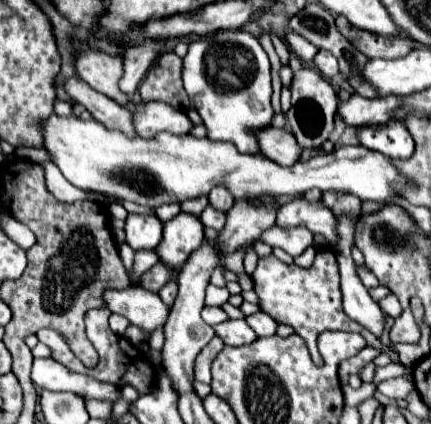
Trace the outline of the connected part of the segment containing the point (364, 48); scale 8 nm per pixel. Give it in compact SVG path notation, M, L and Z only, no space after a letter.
M338 17L338 29L344 33L344 37L358 49L362 51L368 59L380 57L380 59L398 59L404 57L412 51L412 39L396 39L396 37L384 37L384 35L374 35L362 29L352 27L346 19Z

